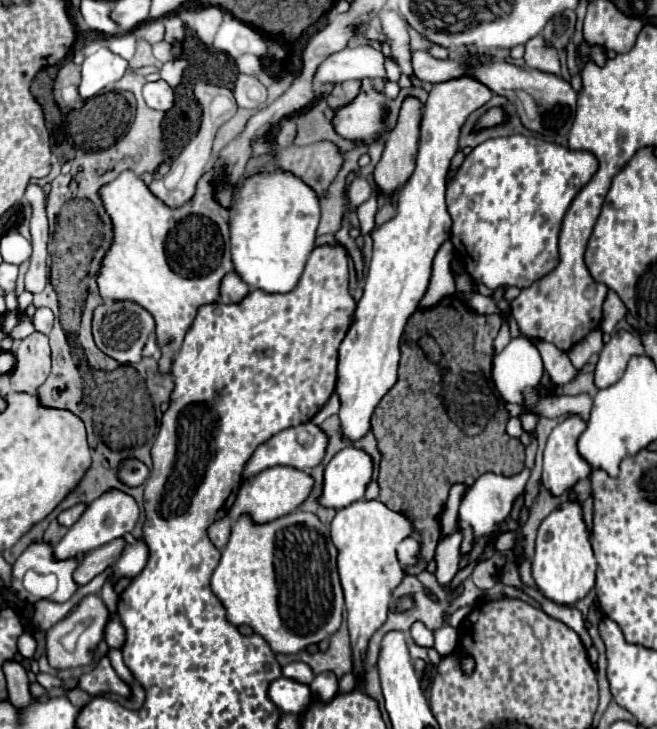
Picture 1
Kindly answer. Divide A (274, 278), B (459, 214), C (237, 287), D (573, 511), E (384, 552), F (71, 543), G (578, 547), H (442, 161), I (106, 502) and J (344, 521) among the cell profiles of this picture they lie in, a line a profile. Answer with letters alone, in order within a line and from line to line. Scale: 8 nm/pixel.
A
B
C
D G
E J
F I
H

